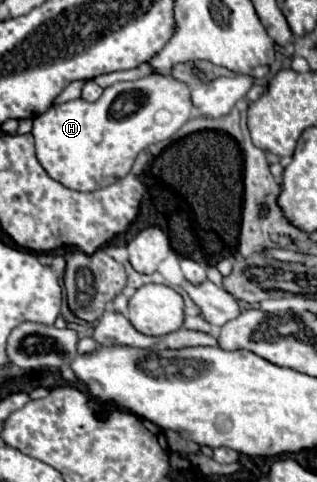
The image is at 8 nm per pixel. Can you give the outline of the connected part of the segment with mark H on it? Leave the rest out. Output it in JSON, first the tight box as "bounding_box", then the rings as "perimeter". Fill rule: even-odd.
{"bounding_box":[31,75,202,191],"perimeter":[[[149,75],[137,81],[111,85],[93,103],[75,99],[53,105],[47,113],[33,119],[31,133],[35,137],[39,163],[55,181],[75,191],[95,191],[123,179],[141,151],[148,151],[156,157],[170,143],[172,145],[192,134],[179,133],[179,129],[197,117],[202,116],[193,107],[189,85],[169,75]],[[123,91],[137,91],[141,103],[135,113],[117,119],[111,115],[111,103]]]}

